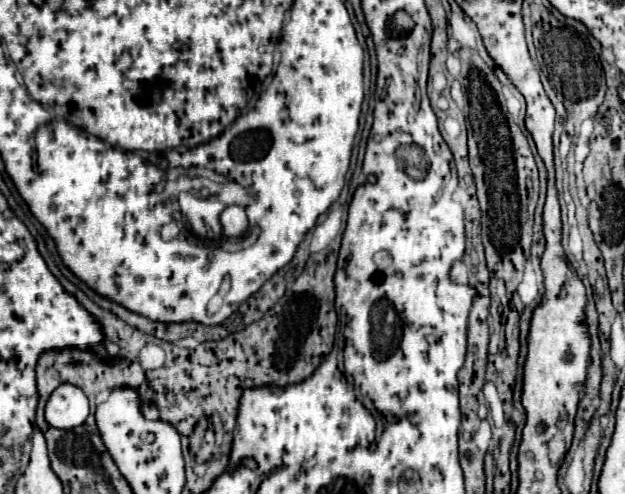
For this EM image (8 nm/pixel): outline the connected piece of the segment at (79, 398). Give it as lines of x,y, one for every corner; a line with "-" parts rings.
64,383
52,391
44,409
44,417
56,429
74,429
88,417
88,399
82,389

